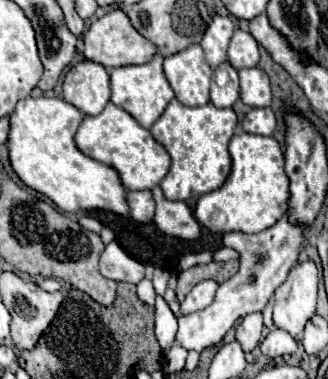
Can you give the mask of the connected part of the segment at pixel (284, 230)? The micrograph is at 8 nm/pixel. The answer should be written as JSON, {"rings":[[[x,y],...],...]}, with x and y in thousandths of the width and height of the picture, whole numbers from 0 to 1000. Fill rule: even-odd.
{"rings":[[[860,573],[823,604],[805,604],[774,620],[683,615],[677,641],[683,652],[707,652],[732,668],[732,710],[713,731],[701,731],[665,757],[652,794],[628,815],[543,836],[537,900],[573,926],[579,921],[622,926],[640,910],[665,910],[677,889],[707,868],[720,842],[750,836],[756,826],[799,821],[811,810],[817,789],[835,778],[835,763],[878,731],[884,710],[909,689],[915,657],[927,641],[927,599],[890,594],[878,588],[878,573]]]}

